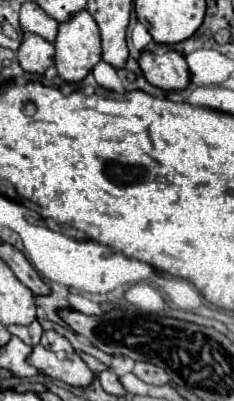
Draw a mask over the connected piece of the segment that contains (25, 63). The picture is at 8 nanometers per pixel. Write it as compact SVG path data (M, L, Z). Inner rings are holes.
M25 35L23 43L17 51L17 59L27 73L43 75L55 63L53 61L53 43L45 41L39 35Z

